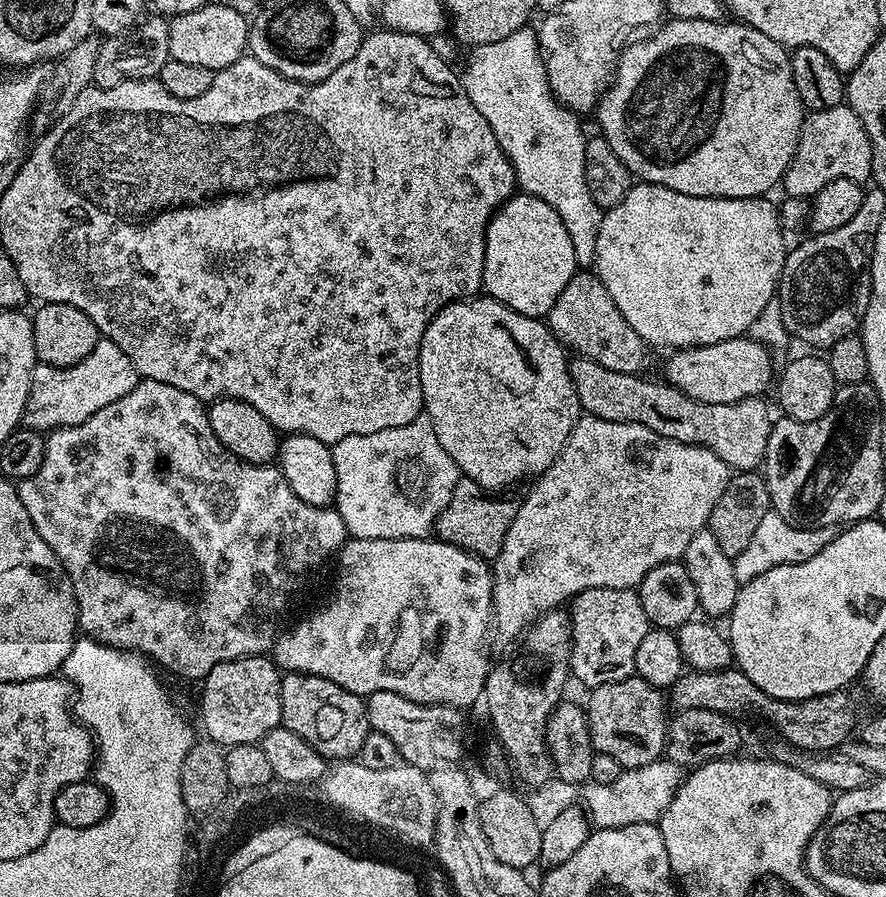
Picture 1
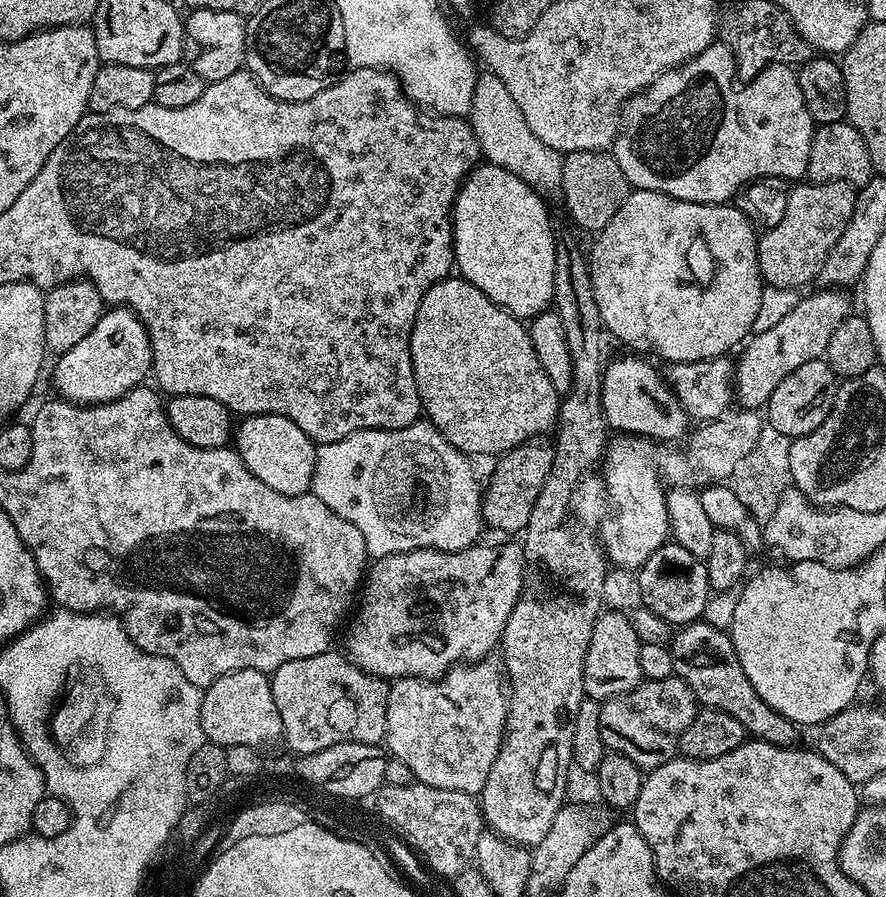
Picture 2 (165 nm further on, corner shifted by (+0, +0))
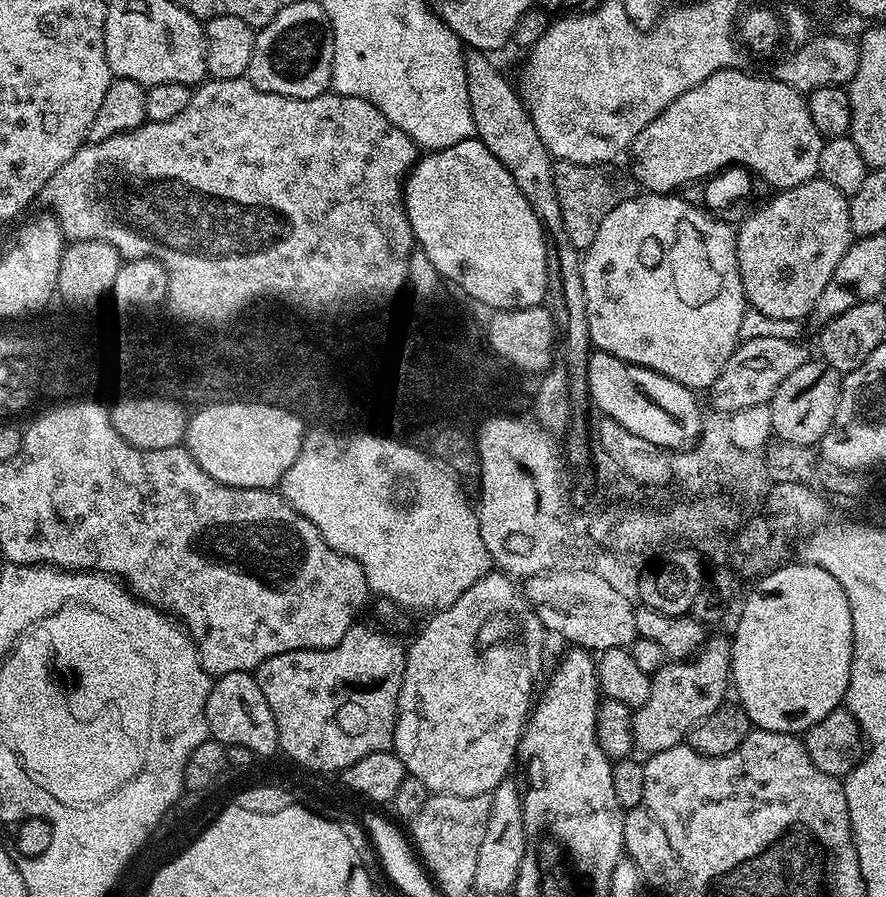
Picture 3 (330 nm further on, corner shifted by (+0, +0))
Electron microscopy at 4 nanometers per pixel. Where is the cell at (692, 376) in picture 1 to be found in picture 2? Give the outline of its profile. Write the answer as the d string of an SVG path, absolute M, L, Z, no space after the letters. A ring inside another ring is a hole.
M819 290L809 296L801 295L790 314L779 319L768 330L755 333L743 345L744 353L734 364L734 396L744 410L760 410L767 405L770 394L774 394L778 382L786 374L794 374L798 366L814 362L825 355L834 330L844 319L853 315L852 300L844 290Z

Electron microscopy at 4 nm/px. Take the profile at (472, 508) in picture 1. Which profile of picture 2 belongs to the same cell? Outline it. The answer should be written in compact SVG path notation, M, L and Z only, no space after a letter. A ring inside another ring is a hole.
M539 439L530 440L510 449L495 461L492 481L486 484L486 491L482 496L484 522L489 529L520 534L523 533L526 522L530 522L530 510L534 510L534 502L538 502L538 494L542 494L542 486L546 486L550 466L554 466L552 444L540 443L544 442Z

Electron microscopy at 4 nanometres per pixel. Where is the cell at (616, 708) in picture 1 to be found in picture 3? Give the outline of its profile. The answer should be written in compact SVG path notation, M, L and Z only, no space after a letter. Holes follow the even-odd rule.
M709 635L690 662L666 662L651 676L650 698L632 713L635 747L651 754L685 743L689 730L725 703L731 671L732 641L727 635Z

